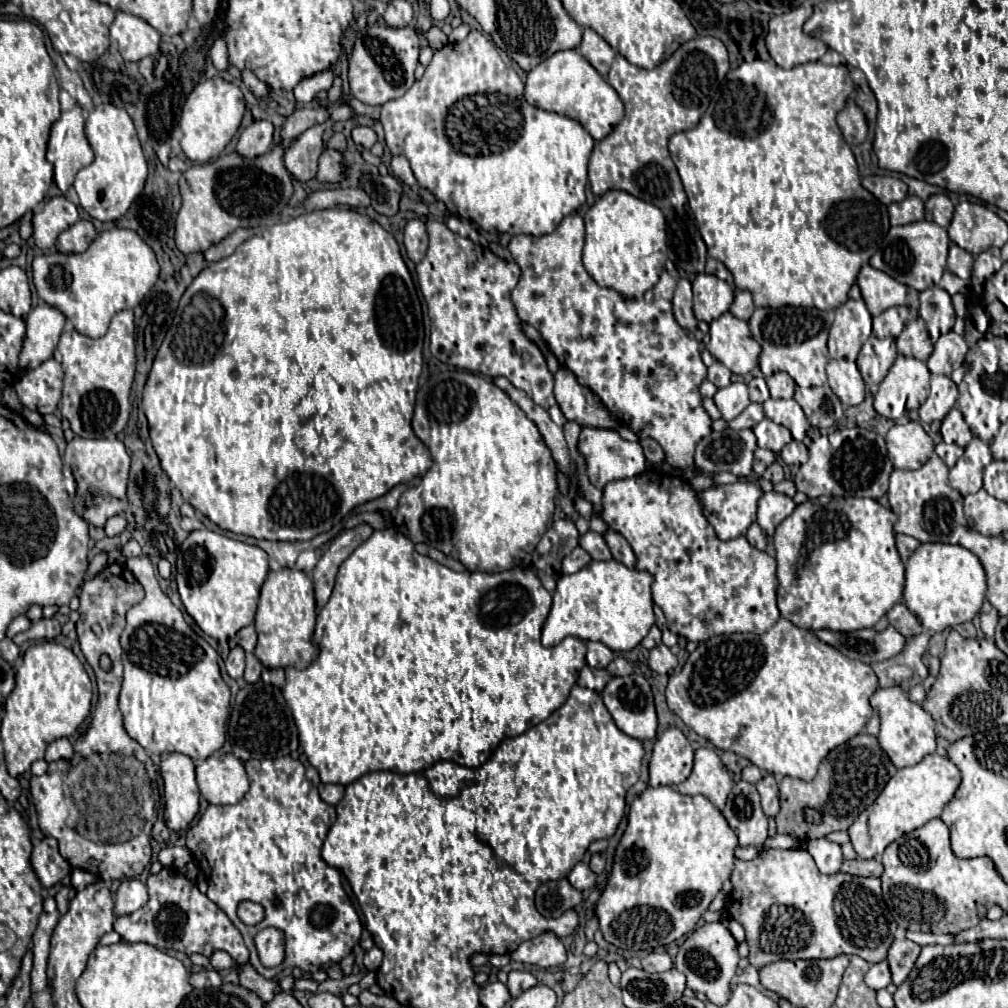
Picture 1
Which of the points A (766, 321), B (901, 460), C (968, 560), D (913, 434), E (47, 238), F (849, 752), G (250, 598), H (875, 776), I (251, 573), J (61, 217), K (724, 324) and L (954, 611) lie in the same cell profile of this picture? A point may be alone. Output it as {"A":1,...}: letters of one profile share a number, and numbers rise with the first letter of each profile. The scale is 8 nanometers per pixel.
{"A":1,"B":2,"C":3,"D":2,"E":4,"F":5,"G":6,"H":5,"I":6,"J":4,"K":7,"L":3}

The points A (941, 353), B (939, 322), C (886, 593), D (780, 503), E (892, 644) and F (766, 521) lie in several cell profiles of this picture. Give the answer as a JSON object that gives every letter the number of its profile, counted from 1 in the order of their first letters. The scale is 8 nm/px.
{"A":1,"B":2,"C":3,"D":4,"E":5,"F":4}

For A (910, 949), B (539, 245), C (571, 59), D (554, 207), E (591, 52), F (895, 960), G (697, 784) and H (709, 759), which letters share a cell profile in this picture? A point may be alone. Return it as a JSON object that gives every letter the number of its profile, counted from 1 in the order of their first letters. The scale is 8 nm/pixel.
{"A":1,"B":2,"C":3,"D":4,"E":5,"F":1,"G":6,"H":6}

